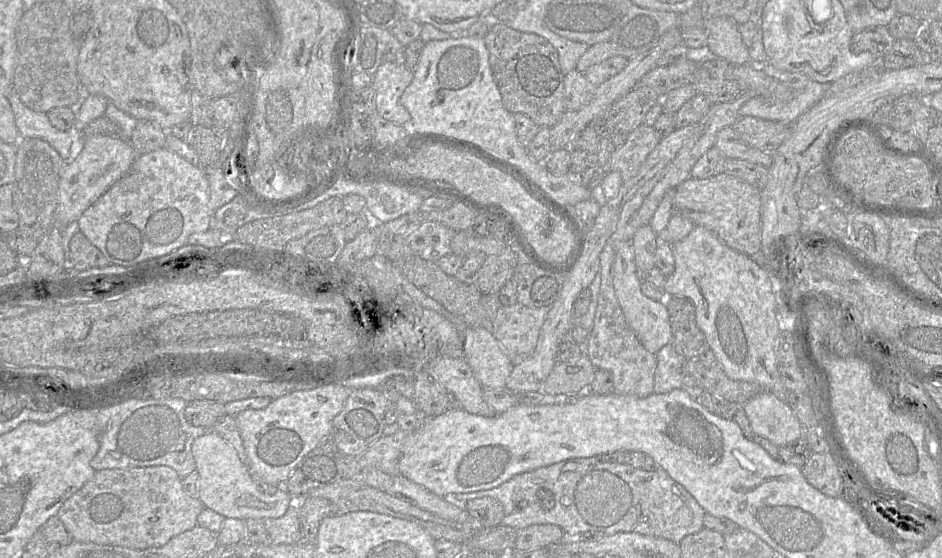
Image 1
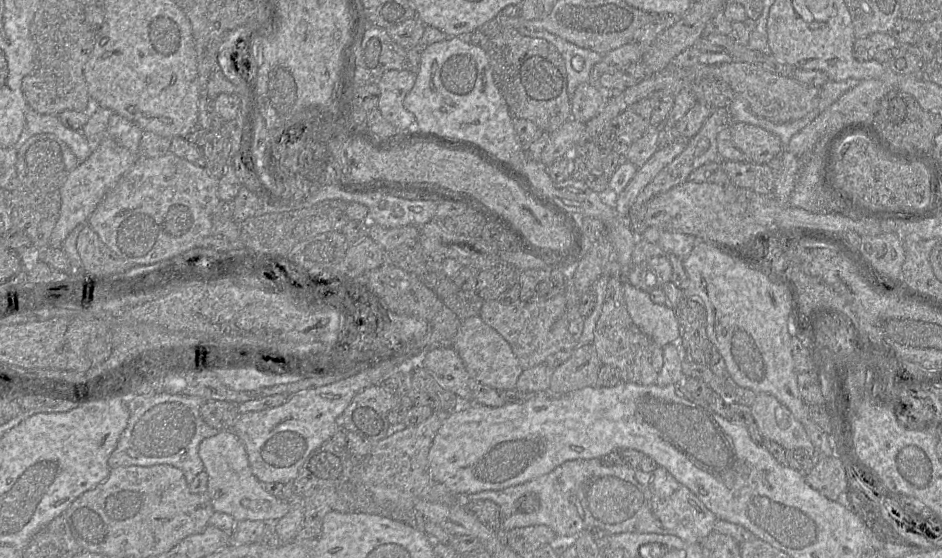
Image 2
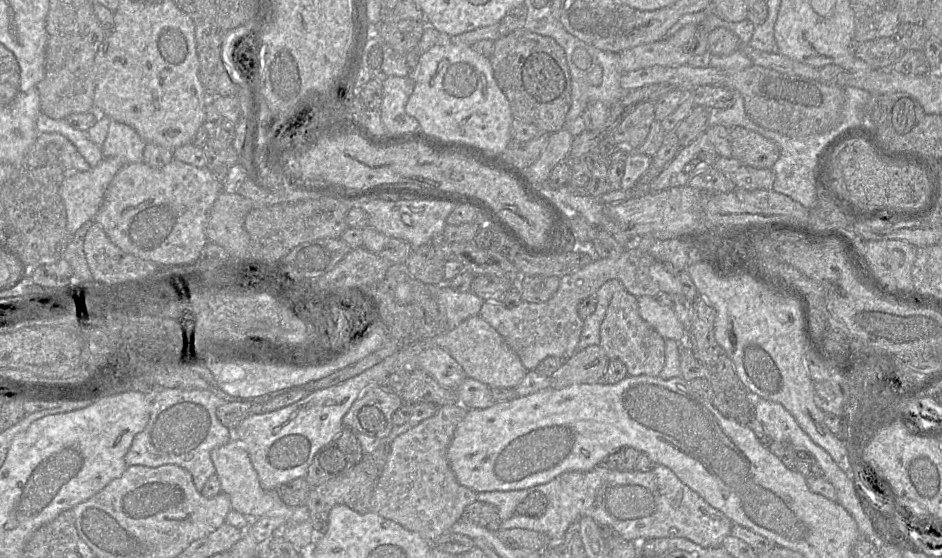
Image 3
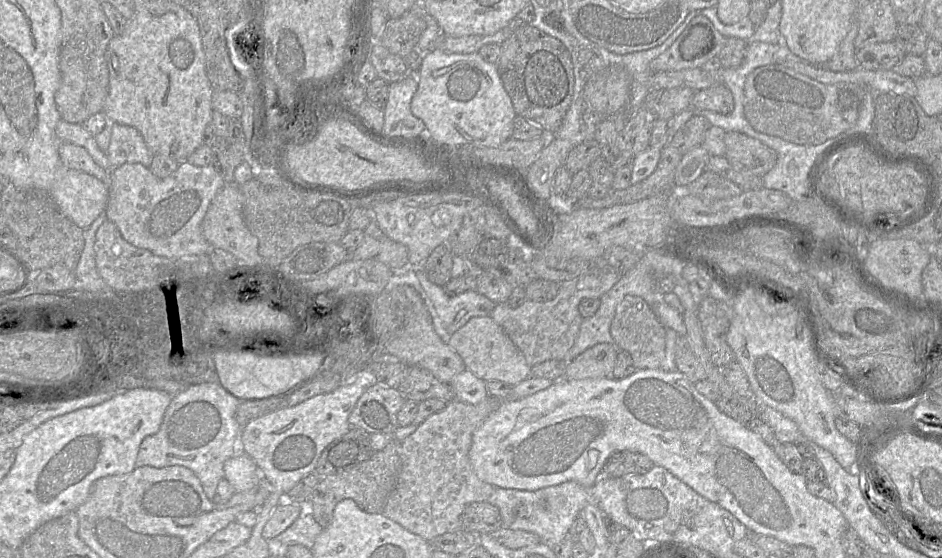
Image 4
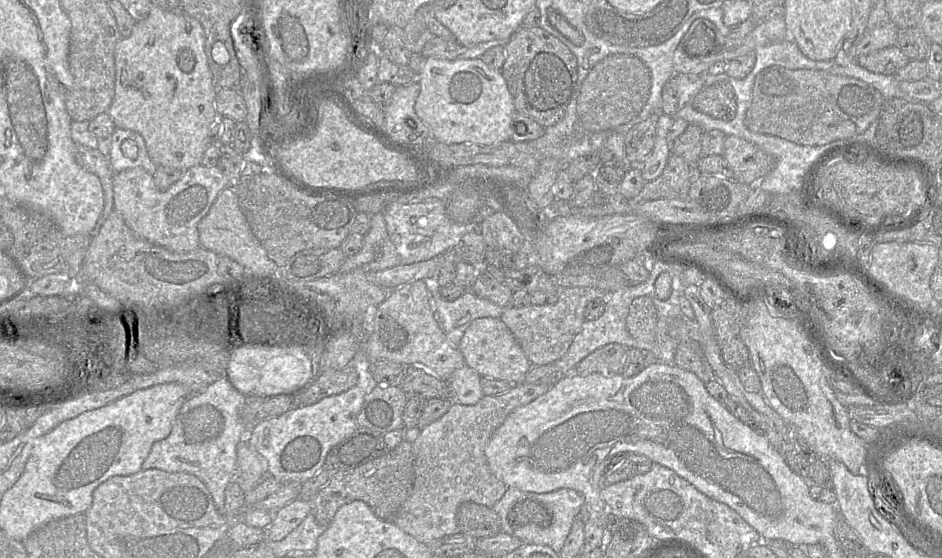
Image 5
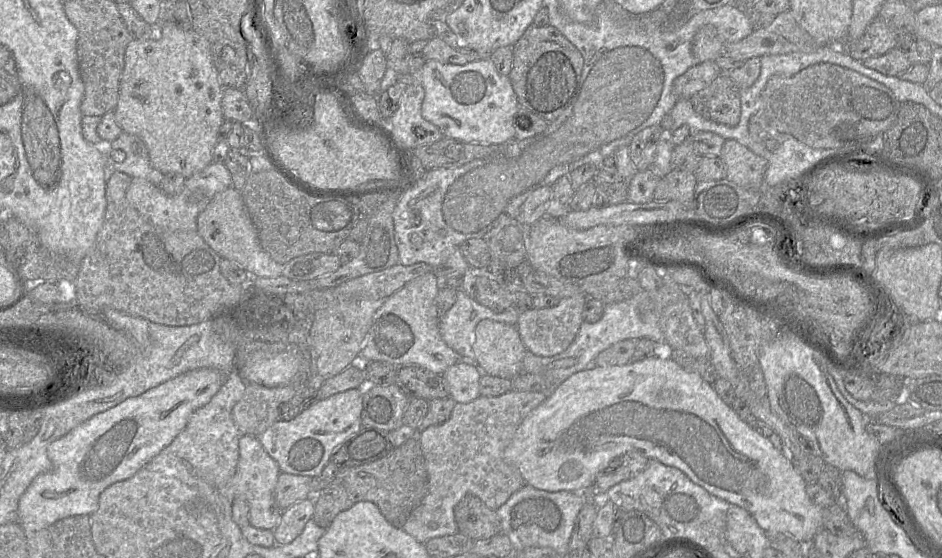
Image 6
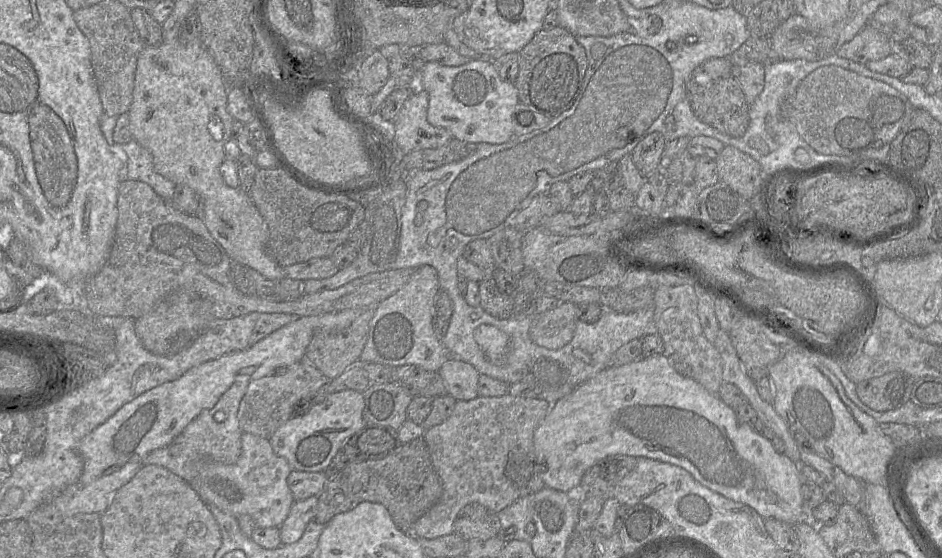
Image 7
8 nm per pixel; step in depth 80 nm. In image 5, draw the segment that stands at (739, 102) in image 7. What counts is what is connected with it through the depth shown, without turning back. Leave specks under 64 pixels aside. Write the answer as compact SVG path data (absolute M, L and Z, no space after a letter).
M716 78L705 85L691 105L701 113L724 121L733 120L737 111L735 93L727 78Z

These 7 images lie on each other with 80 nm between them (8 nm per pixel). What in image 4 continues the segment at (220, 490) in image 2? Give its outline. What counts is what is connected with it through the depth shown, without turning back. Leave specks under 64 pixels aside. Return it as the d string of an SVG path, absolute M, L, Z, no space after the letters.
M246 453L236 454L224 463L224 479L235 489L236 493L247 492L262 481L262 475Z

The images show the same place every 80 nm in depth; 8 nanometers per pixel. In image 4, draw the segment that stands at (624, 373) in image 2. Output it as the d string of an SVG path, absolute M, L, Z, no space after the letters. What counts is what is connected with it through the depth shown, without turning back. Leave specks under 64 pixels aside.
M632 295L625 296L616 308L610 333L618 349L631 355L638 370L660 367L665 355L666 328L644 299Z

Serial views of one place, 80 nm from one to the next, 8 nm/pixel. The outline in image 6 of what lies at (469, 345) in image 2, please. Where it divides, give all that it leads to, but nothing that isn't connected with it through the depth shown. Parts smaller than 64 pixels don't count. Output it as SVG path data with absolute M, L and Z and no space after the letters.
M483 319L475 328L472 347L483 374L513 379L521 373L527 350L516 326Z

